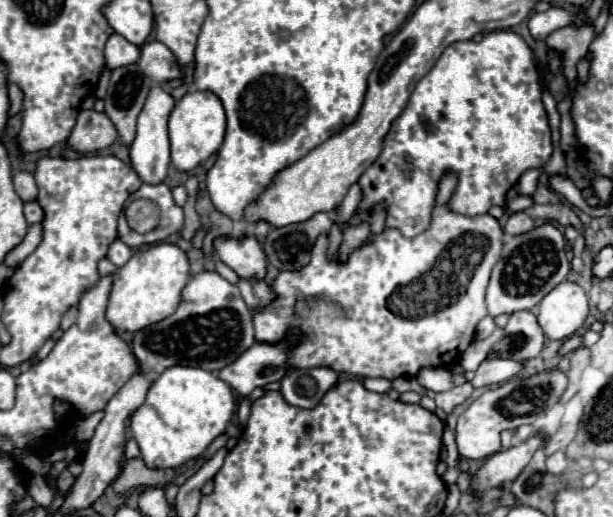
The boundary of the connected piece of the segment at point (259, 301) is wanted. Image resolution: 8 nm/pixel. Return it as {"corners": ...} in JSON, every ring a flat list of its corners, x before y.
{"corners":[[241,279,237,283,241,295,243,295,243,301,245,305,251,309,251,311,259,311,267,305,273,303,275,295,273,295,273,289,263,283,263,281,253,281,253,279]]}

